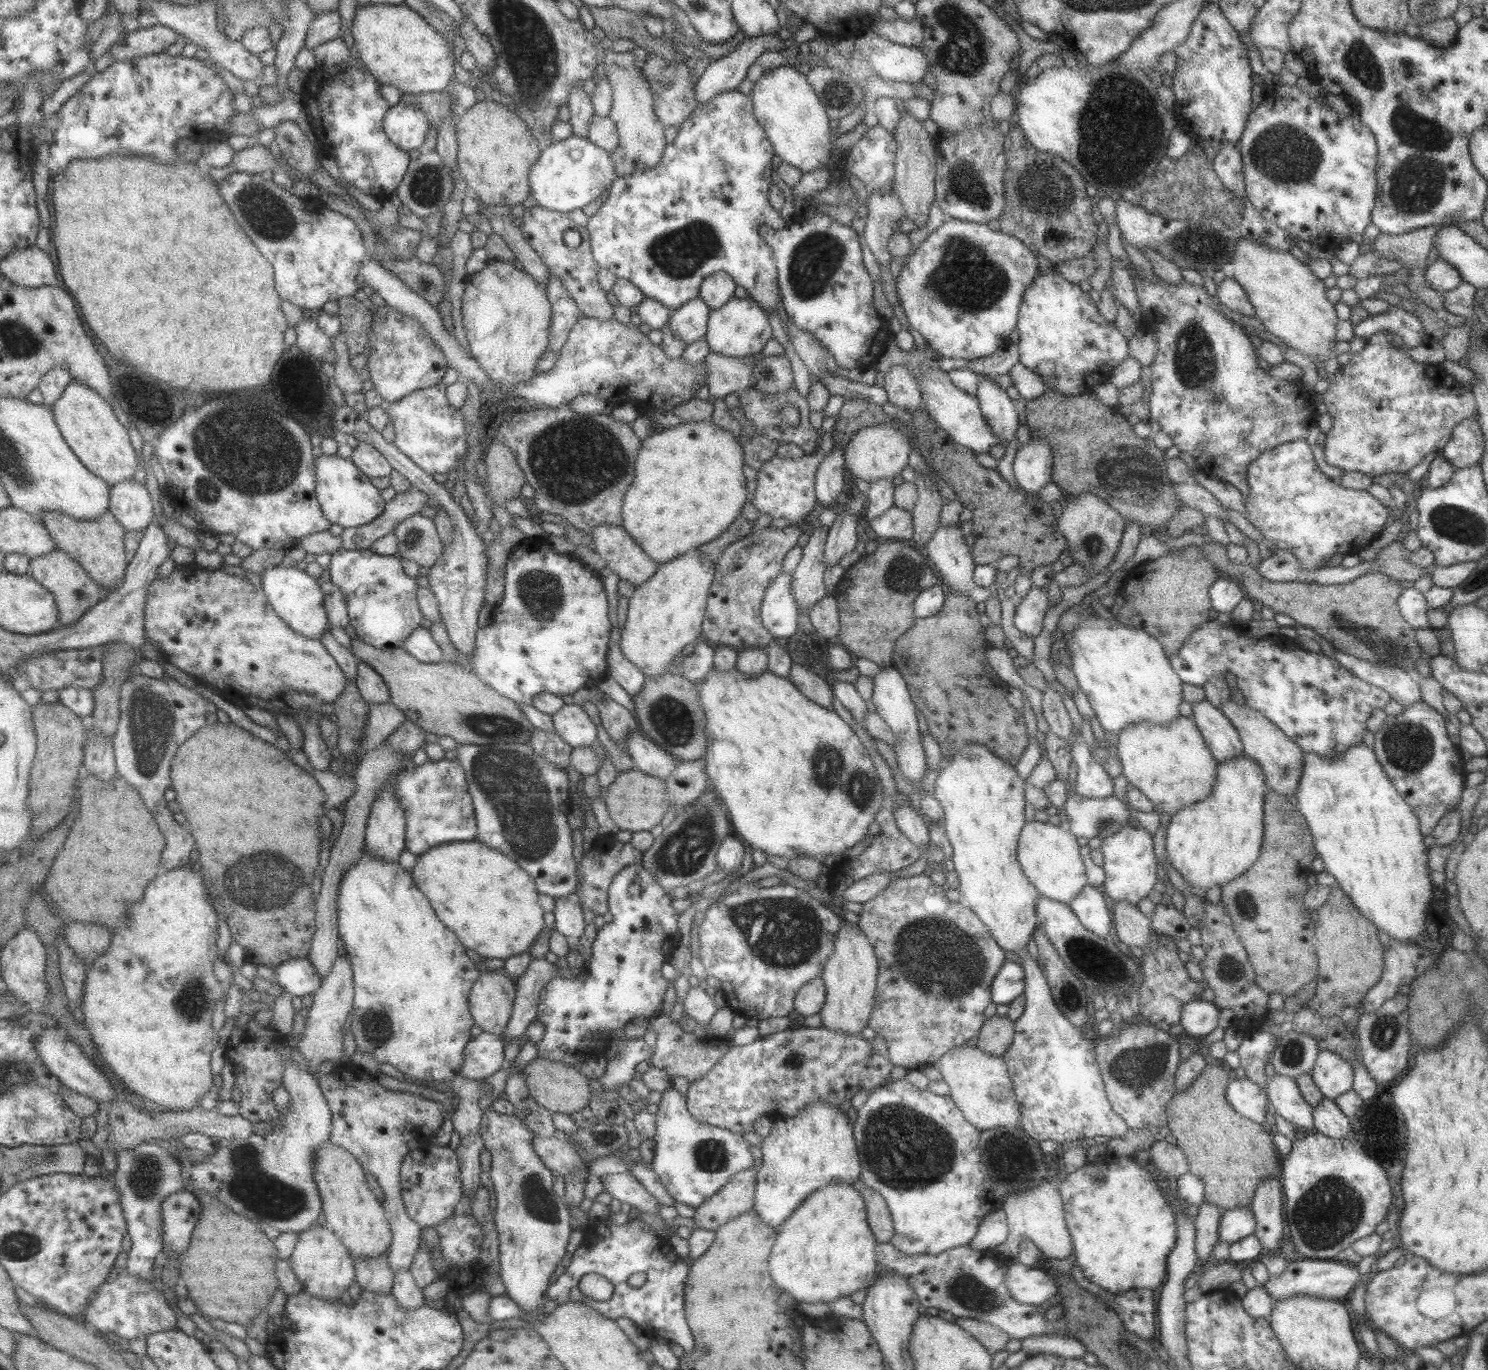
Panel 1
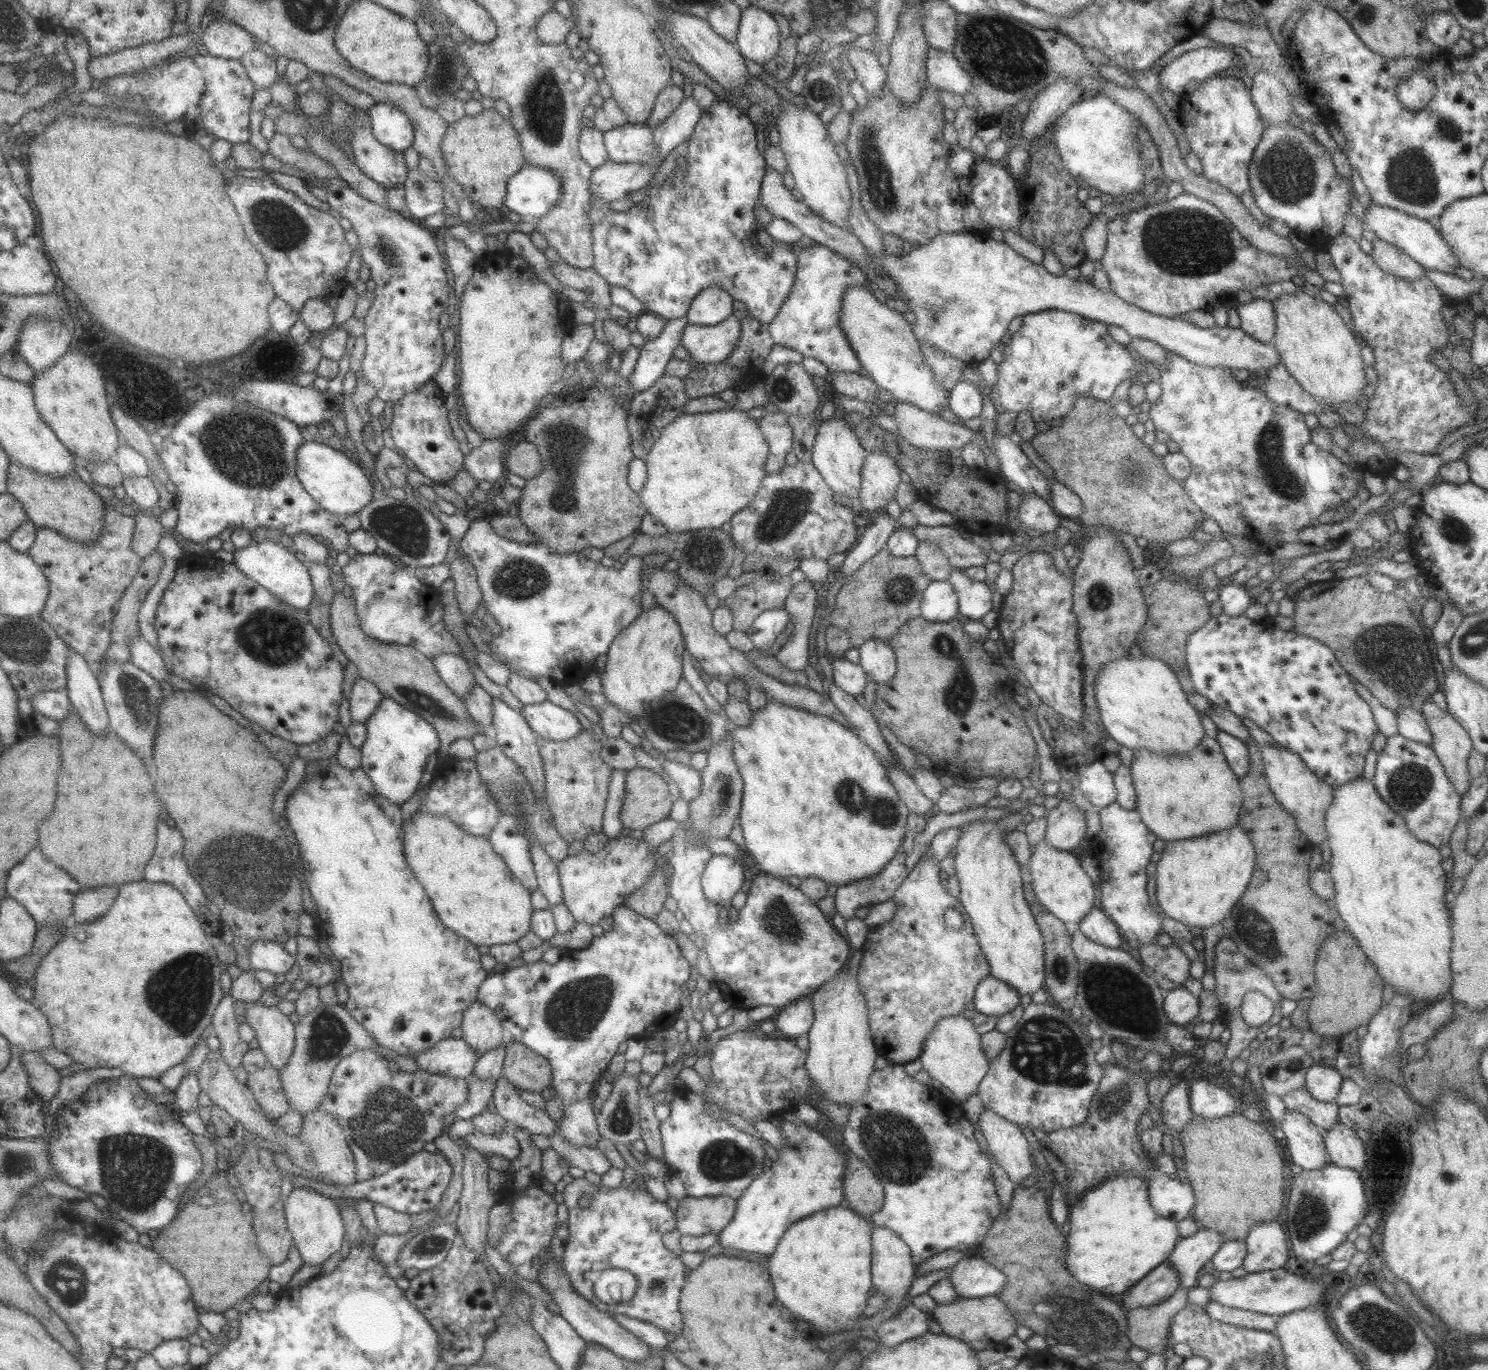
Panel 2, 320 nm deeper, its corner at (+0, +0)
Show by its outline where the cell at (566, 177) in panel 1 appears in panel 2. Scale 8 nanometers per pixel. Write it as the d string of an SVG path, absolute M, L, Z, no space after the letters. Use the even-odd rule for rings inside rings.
M524 165L506 184L503 210L533 221L543 217L561 196L561 183L555 172Z

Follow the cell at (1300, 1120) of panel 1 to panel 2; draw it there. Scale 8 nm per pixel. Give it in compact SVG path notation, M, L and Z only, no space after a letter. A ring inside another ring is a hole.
M1286 1110L1283 1120L1273 1127L1279 1128L1285 1135L1283 1141L1289 1150L1289 1158L1293 1165L1303 1171L1313 1171L1330 1164L1321 1138L1321 1130L1300 1112Z

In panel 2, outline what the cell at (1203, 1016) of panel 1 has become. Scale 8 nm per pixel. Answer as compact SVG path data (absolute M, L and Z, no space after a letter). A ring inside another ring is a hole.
M1183 986L1168 990L1162 1000L1162 1009L1168 1022L1177 1025L1189 1026L1189 1021L1196 1018L1198 1008L1197 996L1187 992Z

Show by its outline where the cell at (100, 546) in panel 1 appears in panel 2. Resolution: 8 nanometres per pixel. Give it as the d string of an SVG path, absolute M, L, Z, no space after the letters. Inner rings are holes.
M12 462L8 475L8 491L24 503L29 519L38 527L53 527L70 539L82 543L92 543L103 534L107 505L91 488L91 484L81 480L79 474L55 478L33 467Z

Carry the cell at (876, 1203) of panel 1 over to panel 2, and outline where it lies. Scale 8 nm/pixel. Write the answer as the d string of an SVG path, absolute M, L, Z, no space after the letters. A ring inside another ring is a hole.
M847 1151L847 1166L842 1174L844 1205L861 1216L877 1212L884 1203L884 1189L879 1179Z

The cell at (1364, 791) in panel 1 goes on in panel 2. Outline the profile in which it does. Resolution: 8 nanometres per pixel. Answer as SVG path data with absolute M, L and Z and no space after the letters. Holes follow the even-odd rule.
M1361 774L1357 779L1349 781L1333 789L1333 799L1328 809L1324 811L1324 823L1328 832L1326 842L1331 851L1330 870L1328 871L1334 882L1334 908L1339 913L1341 920L1346 925L1346 930L1351 937L1357 940L1362 953L1369 959L1369 962L1376 968L1381 977L1382 983L1391 986L1394 994L1406 994L1414 1002L1416 1008L1419 1006L1434 1003L1450 992L1452 976L1450 971L1449 946L1451 946L1451 918L1449 918L1449 908L1445 903L1445 890L1447 890L1447 876L1441 869L1442 856L1439 855L1438 847L1431 846L1426 842L1419 842L1407 830L1405 821L1401 816L1395 814L1386 804L1381 801L1381 797L1373 787L1373 780L1365 779Z

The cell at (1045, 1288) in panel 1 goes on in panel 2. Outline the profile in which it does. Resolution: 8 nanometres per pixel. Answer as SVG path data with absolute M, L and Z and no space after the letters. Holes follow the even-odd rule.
M966 1256L951 1267L948 1279L956 1296L965 1298L995 1295L1007 1282L1003 1273L981 1257Z

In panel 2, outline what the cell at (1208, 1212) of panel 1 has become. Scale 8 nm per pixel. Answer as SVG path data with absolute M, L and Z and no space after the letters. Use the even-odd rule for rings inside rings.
M1169 1262L1162 1263L1129 1287L1121 1296L1121 1304L1126 1310L1153 1306L1169 1298L1177 1288L1179 1288L1179 1275L1173 1271Z

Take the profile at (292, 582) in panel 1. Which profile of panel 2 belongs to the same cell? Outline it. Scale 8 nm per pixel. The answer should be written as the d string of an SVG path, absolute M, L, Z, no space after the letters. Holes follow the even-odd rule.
M267 539L261 542L252 540L247 546L235 549L232 552L232 563L245 576L248 576L257 582L257 584L260 584L269 590L269 592L275 594L285 604L307 611L309 603L314 596L314 590L306 564L297 560L293 554L293 552L289 552L287 547L279 543L271 542Z

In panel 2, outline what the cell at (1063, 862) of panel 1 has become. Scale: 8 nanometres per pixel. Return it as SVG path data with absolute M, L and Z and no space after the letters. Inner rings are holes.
M1044 839L1039 841L1035 847L1031 847L1028 864L1028 872L1031 875L1029 886L1034 890L1037 900L1061 922L1078 923L1093 907L1098 905L1096 884L1083 872L1079 860L1067 850L1057 850L1049 846Z

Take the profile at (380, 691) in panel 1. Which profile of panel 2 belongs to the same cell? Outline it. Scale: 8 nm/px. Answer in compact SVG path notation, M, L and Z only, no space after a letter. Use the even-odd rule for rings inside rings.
M360 677L356 678L348 698L351 722L361 724L367 722L382 698L383 696L371 682Z

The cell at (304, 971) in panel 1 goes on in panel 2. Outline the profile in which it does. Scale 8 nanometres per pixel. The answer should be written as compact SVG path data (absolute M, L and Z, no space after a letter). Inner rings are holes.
M251 941L246 949L249 955L249 966L253 971L268 970L274 975L282 975L296 962L295 957L289 955L278 942Z

